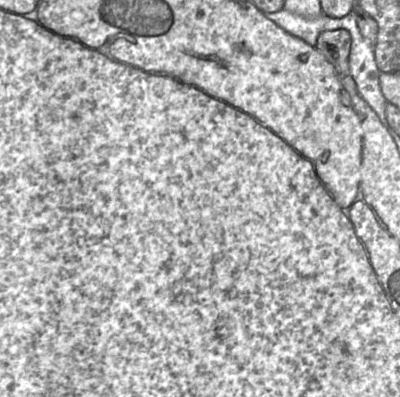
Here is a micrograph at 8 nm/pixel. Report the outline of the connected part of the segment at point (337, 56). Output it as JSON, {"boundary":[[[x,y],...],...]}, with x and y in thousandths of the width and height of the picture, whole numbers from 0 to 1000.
{"boundary":[[[863,73],[810,78],[795,91],[788,121],[835,166],[865,227],[880,237],[895,237],[890,207],[873,171],[875,83]]]}

